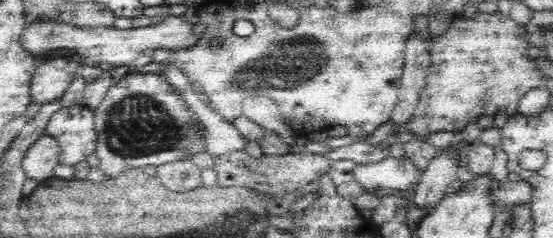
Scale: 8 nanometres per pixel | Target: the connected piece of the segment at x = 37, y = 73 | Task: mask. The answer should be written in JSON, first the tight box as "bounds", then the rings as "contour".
{"bounds":[29,56,79,105],"contour":[[[58,56],[35,68],[29,88],[31,102],[44,105],[61,100],[79,69],[76,58],[66,56]]]}

